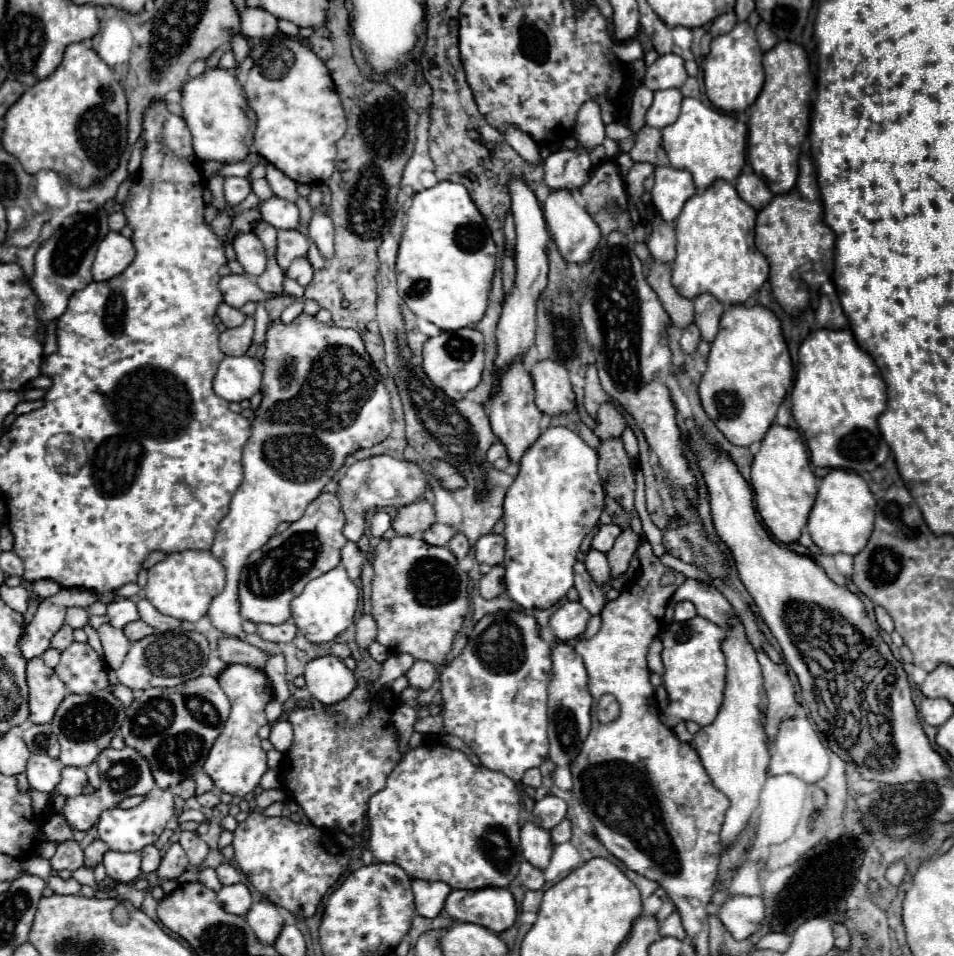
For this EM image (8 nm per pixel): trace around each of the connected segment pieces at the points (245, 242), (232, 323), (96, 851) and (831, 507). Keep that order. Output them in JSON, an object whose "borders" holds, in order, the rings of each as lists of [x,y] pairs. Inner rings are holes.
{"borders":[[[[239,232],[235,236],[233,248],[245,274],[259,276],[265,272],[267,250],[263,248],[263,242],[259,240],[259,236],[255,236],[255,232]]],[[[221,304],[217,314],[227,328],[237,328],[237,326],[243,326],[243,322],[245,322],[245,314],[237,308],[231,308],[229,304]]],[[[95,840],[91,842],[87,848],[85,848],[85,864],[87,866],[97,866],[101,860],[103,860],[103,854],[107,852],[107,844],[103,844],[101,840]]],[[[831,470],[821,480],[821,488],[807,522],[807,530],[813,542],[821,548],[821,552],[823,554],[843,552],[849,556],[857,556],[867,546],[873,522],[875,522],[875,498],[867,482],[855,472]]]]}

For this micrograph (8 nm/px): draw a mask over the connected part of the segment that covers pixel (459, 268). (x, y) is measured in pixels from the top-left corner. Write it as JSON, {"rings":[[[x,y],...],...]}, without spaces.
{"rings":[[[439,182],[429,190],[421,190],[413,196],[407,210],[407,226],[401,236],[397,254],[397,286],[399,296],[413,314],[433,322],[441,330],[459,330],[477,324],[487,310],[487,296],[495,272],[497,248],[489,234],[489,228],[475,208],[465,186],[455,182]]]}

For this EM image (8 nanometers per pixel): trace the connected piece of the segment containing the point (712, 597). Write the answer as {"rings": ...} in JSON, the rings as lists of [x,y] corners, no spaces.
{"rings":[[[687,578],[677,588],[677,592],[673,594],[673,600],[675,602],[681,602],[681,600],[693,602],[699,616],[711,620],[713,624],[717,624],[721,628],[727,628],[727,618],[733,612],[733,606],[727,602],[727,598],[715,586],[711,586],[709,582],[693,580],[693,578]]]}

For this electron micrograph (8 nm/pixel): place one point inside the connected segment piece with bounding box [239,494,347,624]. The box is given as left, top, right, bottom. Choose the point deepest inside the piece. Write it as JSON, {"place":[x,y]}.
{"place":[274,575]}

